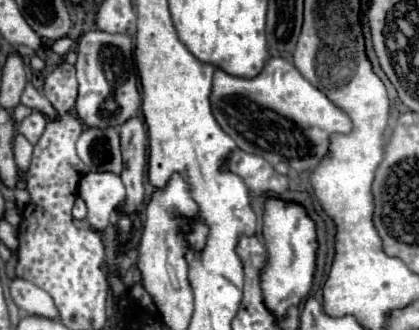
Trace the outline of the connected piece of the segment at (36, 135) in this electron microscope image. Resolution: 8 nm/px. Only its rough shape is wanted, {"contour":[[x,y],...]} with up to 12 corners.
{"contour":[[34,110],[22,120],[22,132],[30,144],[44,134],[48,118]]}

